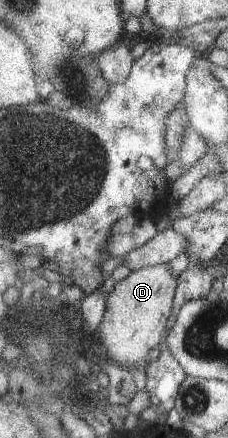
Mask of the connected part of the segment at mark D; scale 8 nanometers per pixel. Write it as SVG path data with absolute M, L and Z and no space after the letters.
M165 263L132 271L117 282L109 293L99 324L99 338L109 359L126 369L148 364L151 352L164 341L165 330L169 328L178 278L169 272L169 263Z

